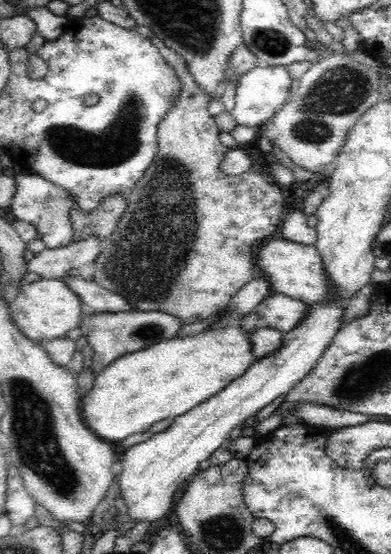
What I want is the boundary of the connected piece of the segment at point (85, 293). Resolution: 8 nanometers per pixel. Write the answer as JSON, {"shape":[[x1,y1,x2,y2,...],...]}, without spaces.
{"shape":[[68,273,63,279,68,289,76,292,82,301,85,315,98,312,130,312,134,311,128,301,110,290,101,288,95,281,87,281,77,273]]}

